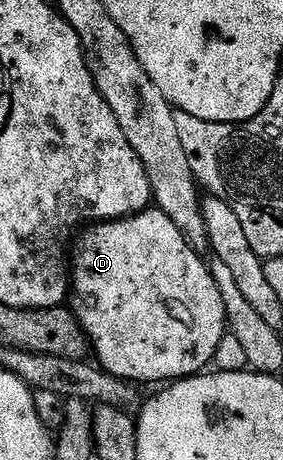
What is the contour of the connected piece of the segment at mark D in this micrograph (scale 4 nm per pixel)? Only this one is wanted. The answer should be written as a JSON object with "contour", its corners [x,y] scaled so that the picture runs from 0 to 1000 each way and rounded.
{"contour":[[[523,452],[491,459],[488,465],[456,465],[445,474],[399,474],[385,483],[311,489],[276,511],[258,535],[258,585],[244,596],[244,665],[261,674],[286,713],[307,724],[318,759],[350,776],[343,787],[360,802],[399,817],[442,824],[445,830],[601,835],[636,822],[668,822],[682,813],[728,807],[756,789],[767,748],[781,748],[792,726],[806,724],[802,680],[781,652],[781,635],[746,598],[742,576],[703,561],[714,561],[707,546],[668,533],[640,496],[625,496],[625,487],[611,487],[611,478],[597,478],[597,470],[583,470],[583,461],[558,452]]]}

